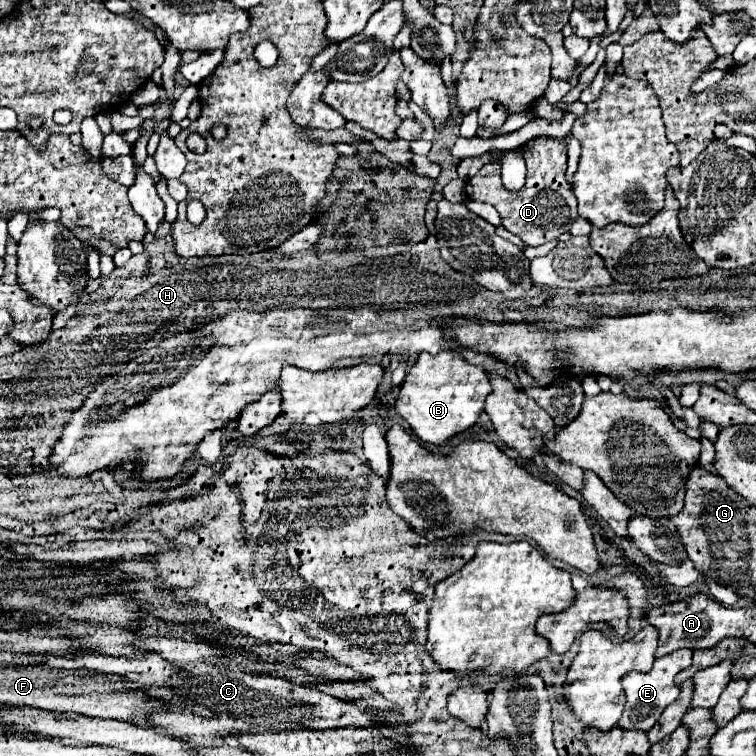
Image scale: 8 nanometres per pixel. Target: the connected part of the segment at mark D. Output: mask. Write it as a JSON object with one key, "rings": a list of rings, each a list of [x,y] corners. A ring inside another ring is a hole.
{"rings":[[[536,137],[532,141],[528,141],[524,145],[524,157],[526,157],[526,183],[520,191],[508,191],[504,185],[502,185],[502,179],[500,179],[500,163],[488,163],[484,165],[470,181],[466,181],[466,197],[470,201],[480,201],[480,203],[490,203],[496,207],[496,211],[500,213],[502,217],[502,225],[518,235],[526,245],[544,245],[552,239],[558,239],[562,233],[568,233],[570,231],[570,223],[574,223],[574,219],[578,217],[578,211],[576,211],[576,199],[572,195],[572,189],[566,181],[566,141],[564,139],[550,139],[550,137]]]}

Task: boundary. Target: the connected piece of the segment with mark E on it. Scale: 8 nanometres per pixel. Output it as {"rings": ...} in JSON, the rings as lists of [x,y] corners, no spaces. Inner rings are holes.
{"rings":[[[678,649],[666,657],[656,659],[648,673],[630,671],[626,677],[622,677],[622,689],[626,695],[626,703],[624,703],[624,713],[616,727],[622,727],[626,731],[650,731],[654,727],[654,723],[658,721],[660,713],[664,711],[664,707],[668,707],[680,695],[680,687],[674,683],[674,677],[682,669],[690,667],[690,663],[692,663],[692,651]]]}

